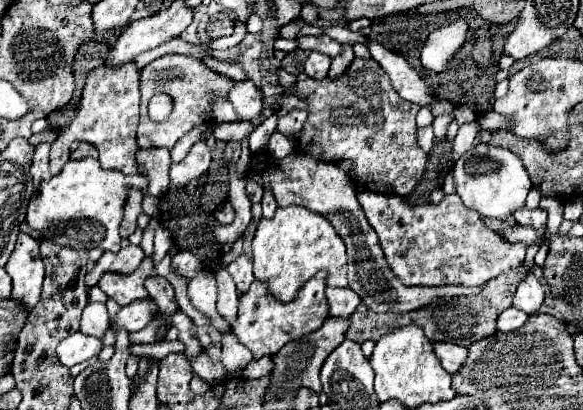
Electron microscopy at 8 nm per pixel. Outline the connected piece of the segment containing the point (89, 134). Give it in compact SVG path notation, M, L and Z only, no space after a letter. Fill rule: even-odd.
M133 62L119 68L99 66L89 72L81 100L77 104L75 118L69 126L59 130L57 140L51 144L51 174L59 174L69 160L69 144L73 140L93 144L101 154L105 168L115 168L125 174L137 174L137 142L135 130L139 122L139 72Z

